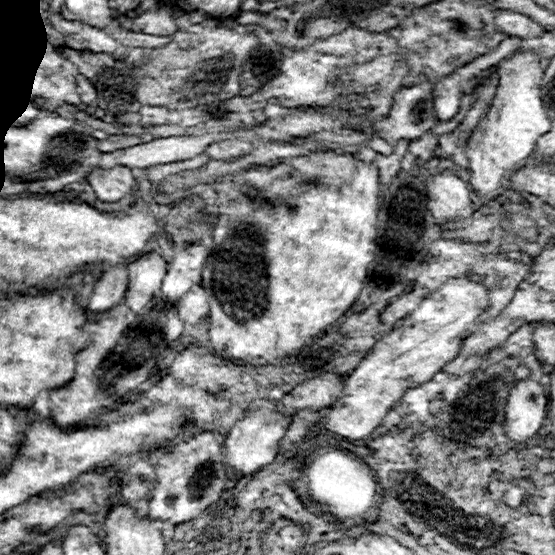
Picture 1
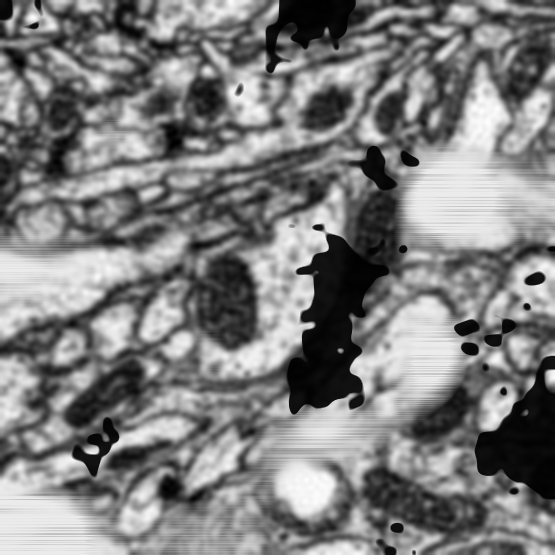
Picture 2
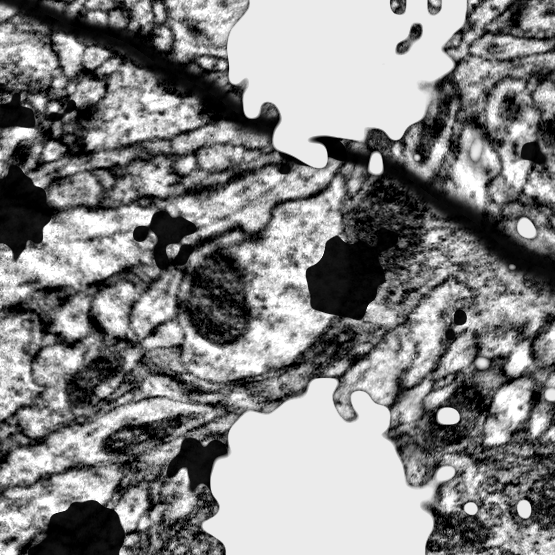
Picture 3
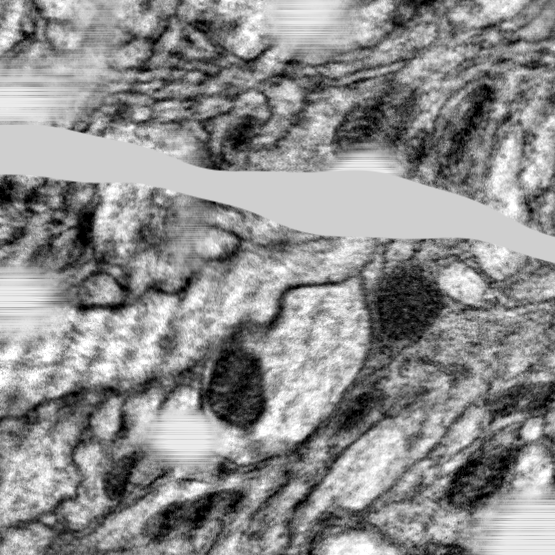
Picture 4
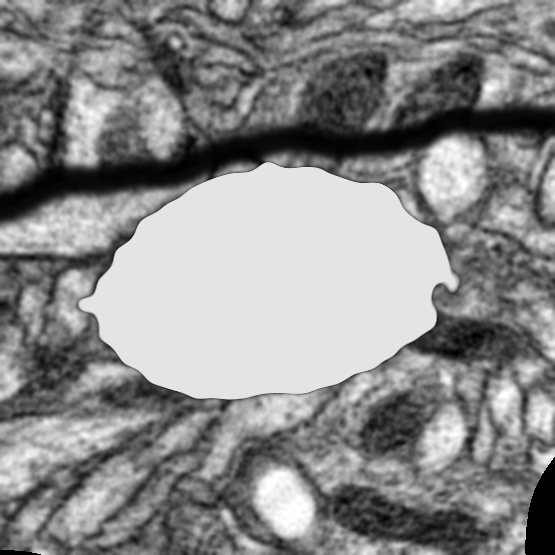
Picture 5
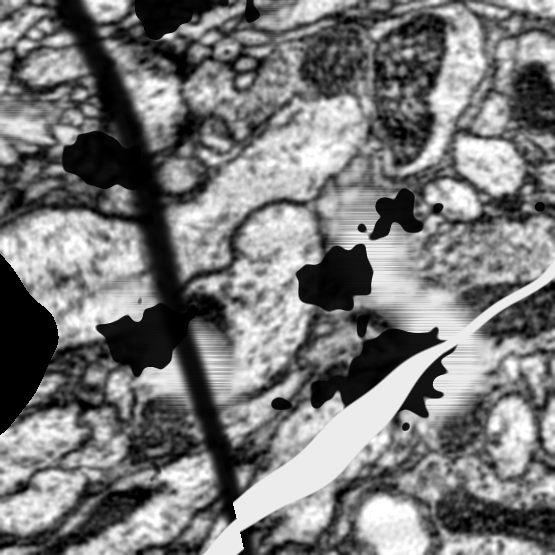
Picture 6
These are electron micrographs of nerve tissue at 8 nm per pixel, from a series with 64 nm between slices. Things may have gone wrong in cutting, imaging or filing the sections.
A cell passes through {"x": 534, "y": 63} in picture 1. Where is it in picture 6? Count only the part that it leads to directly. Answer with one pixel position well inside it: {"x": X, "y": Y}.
{"x": 496, "y": 168}

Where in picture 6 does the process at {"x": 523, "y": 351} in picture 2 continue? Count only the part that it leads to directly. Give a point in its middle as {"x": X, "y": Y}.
{"x": 534, "y": 367}

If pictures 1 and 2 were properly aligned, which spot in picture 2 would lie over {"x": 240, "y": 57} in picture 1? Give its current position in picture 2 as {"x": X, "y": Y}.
{"x": 182, "y": 87}

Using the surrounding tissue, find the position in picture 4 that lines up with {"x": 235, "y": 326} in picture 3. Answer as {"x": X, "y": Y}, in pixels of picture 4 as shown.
{"x": 254, "y": 406}

